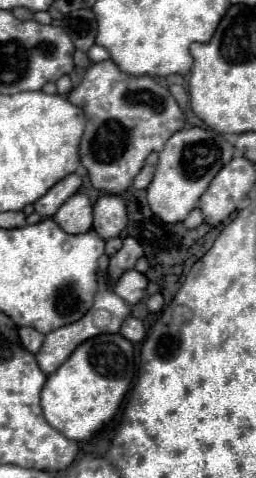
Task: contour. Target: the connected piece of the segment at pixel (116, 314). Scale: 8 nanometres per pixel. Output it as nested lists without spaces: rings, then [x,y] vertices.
[[[101,283],[101,285],[99,285],[99,291],[97,291],[97,295],[95,295],[93,307],[91,307],[79,321],[75,321],[75,323],[71,323],[71,325],[65,325],[65,327],[59,327],[59,329],[55,329],[55,331],[51,331],[51,333],[45,335],[43,347],[41,347],[39,353],[35,355],[35,357],[37,357],[37,363],[39,363],[39,367],[41,367],[41,371],[47,373],[47,375],[53,373],[53,371],[57,371],[57,367],[63,365],[63,361],[67,361],[67,357],[69,357],[83,341],[87,341],[87,339],[91,339],[91,337],[97,337],[97,335],[101,335],[101,333],[119,333],[121,323],[123,323],[129,315],[131,315],[131,307],[129,307],[119,295],[115,295],[111,289],[107,289],[105,283]]]

